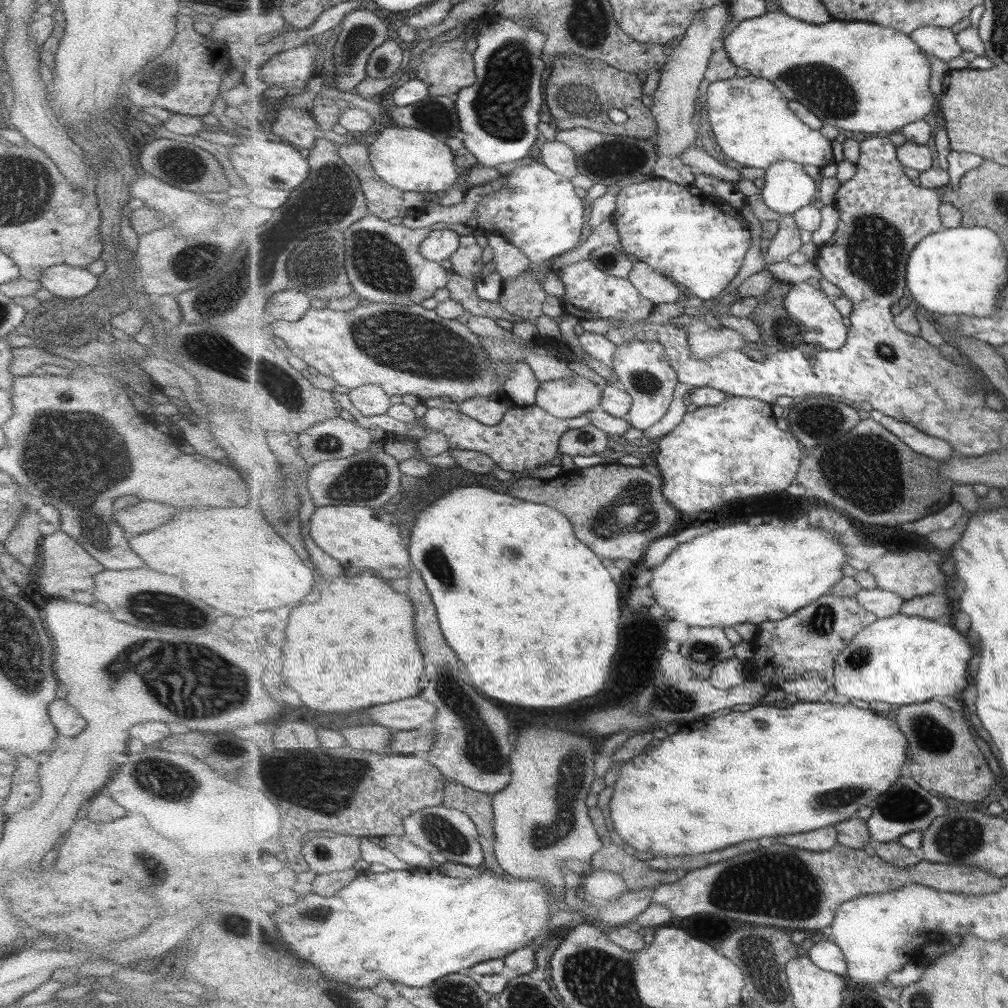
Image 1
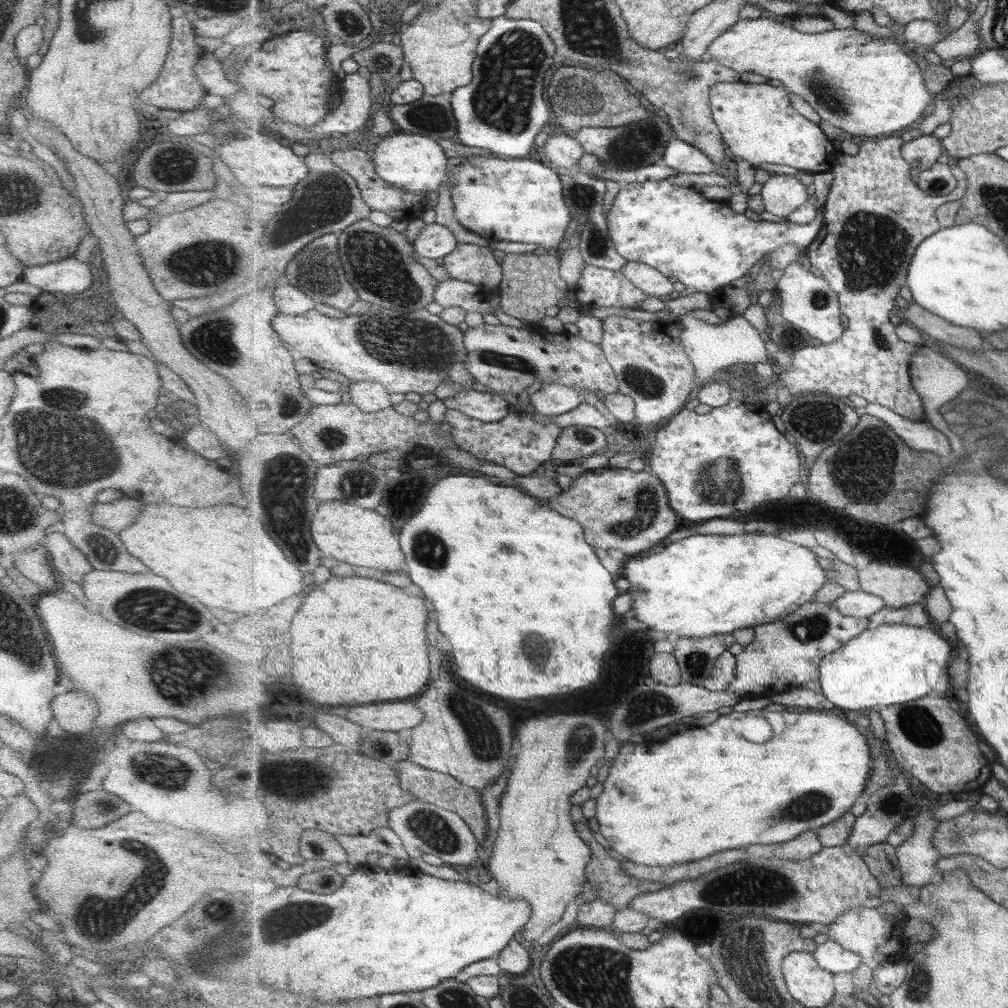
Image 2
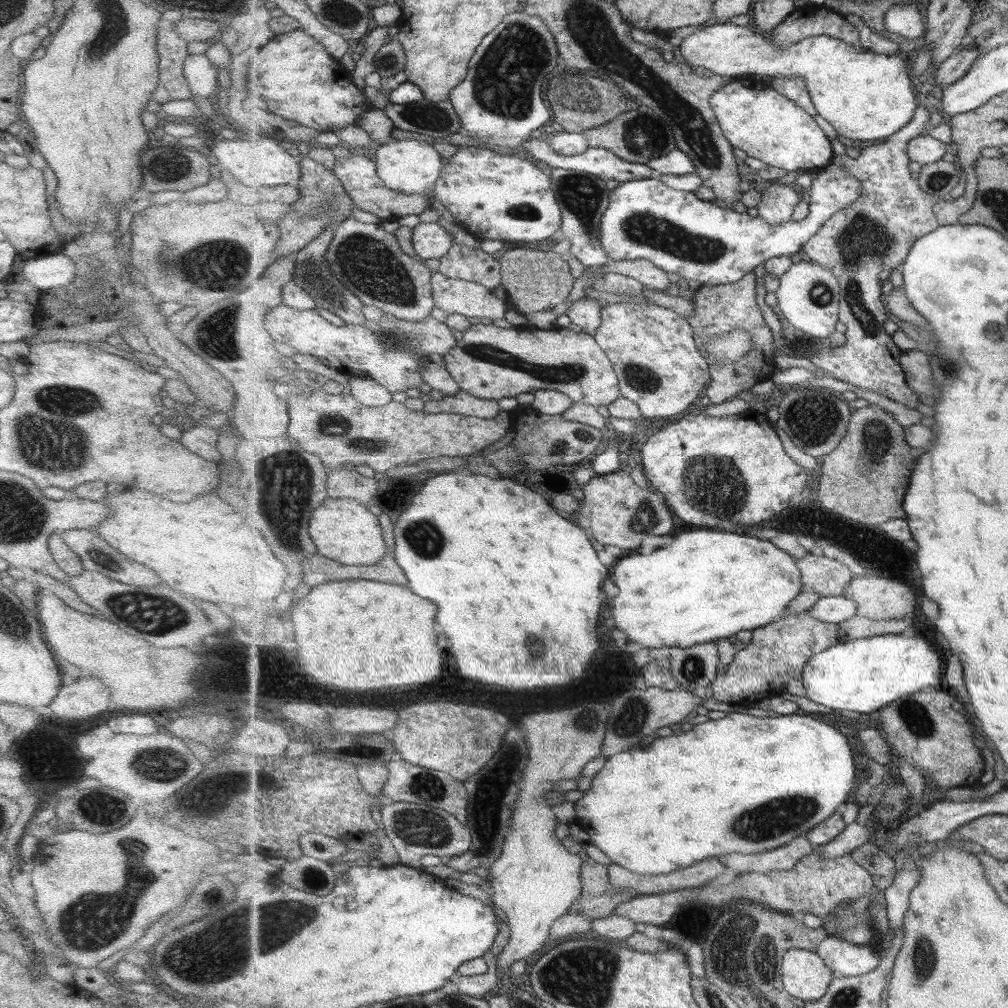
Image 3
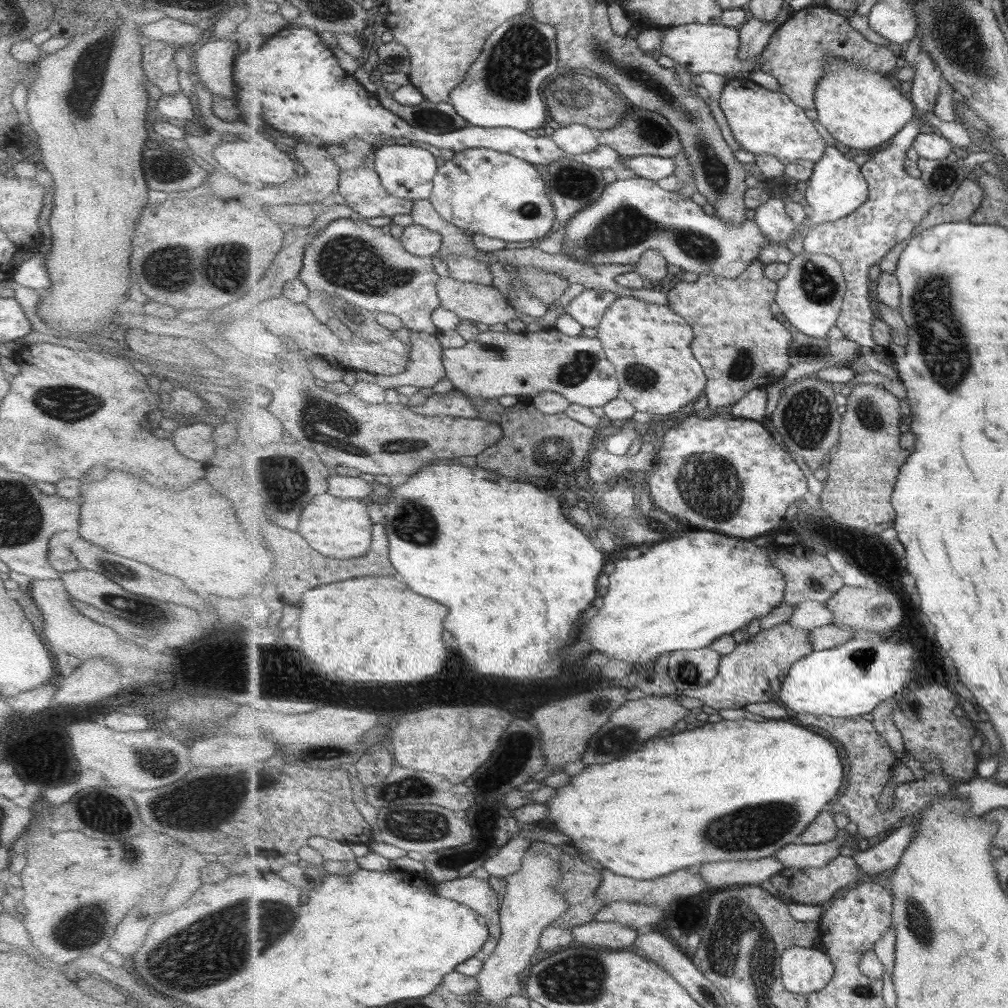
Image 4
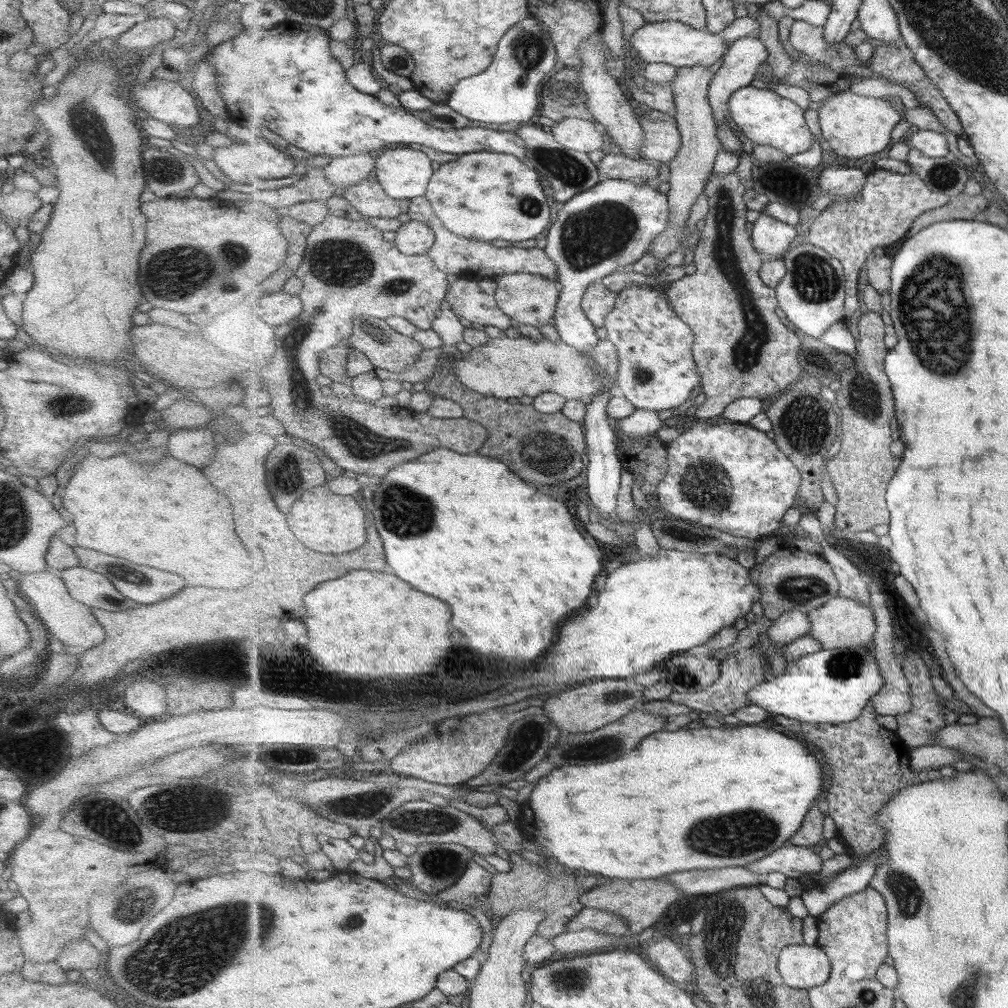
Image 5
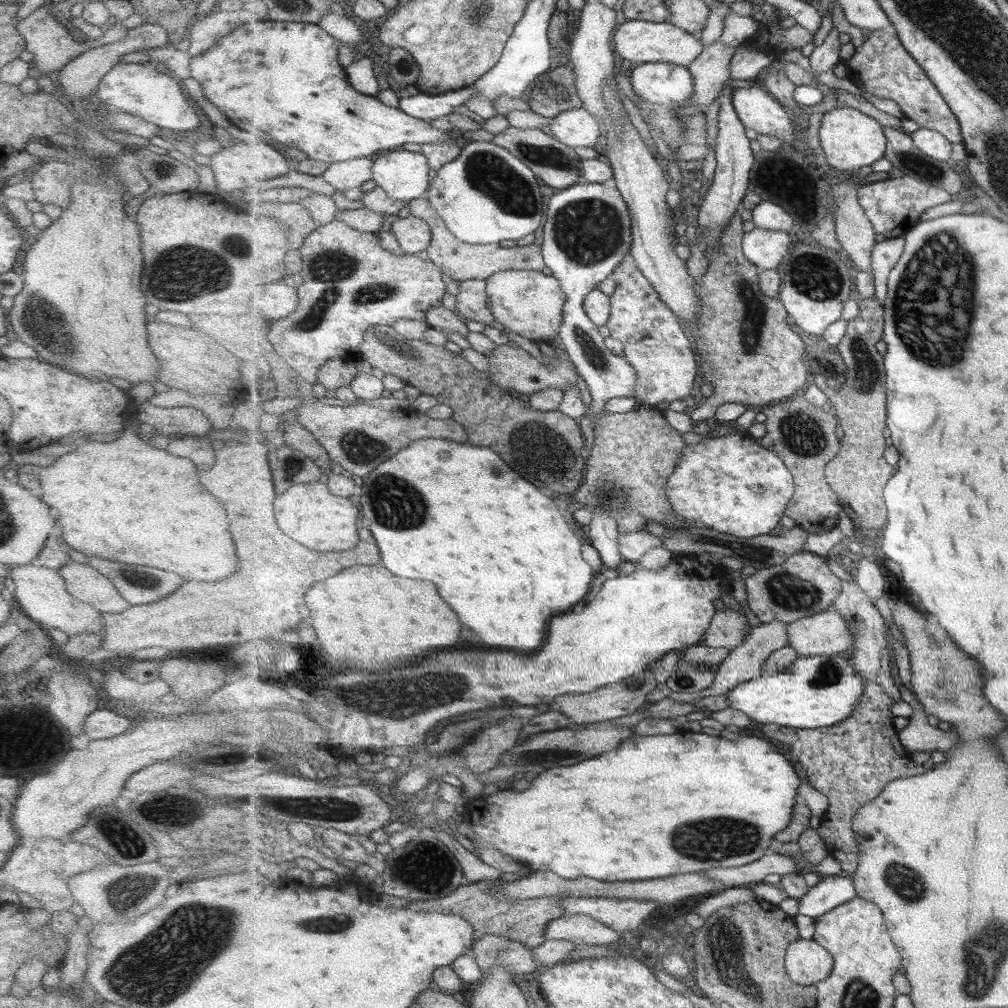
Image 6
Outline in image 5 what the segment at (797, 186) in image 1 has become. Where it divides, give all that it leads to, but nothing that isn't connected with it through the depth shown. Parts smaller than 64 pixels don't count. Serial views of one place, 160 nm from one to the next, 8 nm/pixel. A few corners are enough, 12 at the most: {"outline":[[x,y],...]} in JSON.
{"outline":[[763,212],[751,235],[759,254],[781,259],[795,242],[793,225]]}

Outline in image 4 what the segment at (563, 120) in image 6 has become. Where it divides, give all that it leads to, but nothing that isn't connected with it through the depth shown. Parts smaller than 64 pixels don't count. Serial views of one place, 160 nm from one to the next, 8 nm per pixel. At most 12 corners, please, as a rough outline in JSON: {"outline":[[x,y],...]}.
{"outline":[[584,124],[562,126],[549,134],[573,155],[600,146],[598,132]]}

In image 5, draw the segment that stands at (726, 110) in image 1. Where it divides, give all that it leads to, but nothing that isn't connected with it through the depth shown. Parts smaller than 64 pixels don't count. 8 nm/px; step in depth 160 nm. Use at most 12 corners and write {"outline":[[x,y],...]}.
{"outline":[[747,86],[732,120],[757,145],[790,157],[813,146],[806,111],[771,88]]}

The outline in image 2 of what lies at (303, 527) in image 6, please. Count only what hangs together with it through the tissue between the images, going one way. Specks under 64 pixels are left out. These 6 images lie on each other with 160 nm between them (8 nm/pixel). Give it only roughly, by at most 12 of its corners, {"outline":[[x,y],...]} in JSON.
{"outline":[[339,500],[321,504],[317,546],[357,567],[406,569],[394,522]]}

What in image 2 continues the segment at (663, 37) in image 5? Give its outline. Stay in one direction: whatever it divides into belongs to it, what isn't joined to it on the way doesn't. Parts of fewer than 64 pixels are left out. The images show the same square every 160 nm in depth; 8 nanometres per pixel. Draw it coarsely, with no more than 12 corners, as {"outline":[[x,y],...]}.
{"outline":[[741,19],[708,59],[804,96],[847,137],[937,95],[905,45]]}

